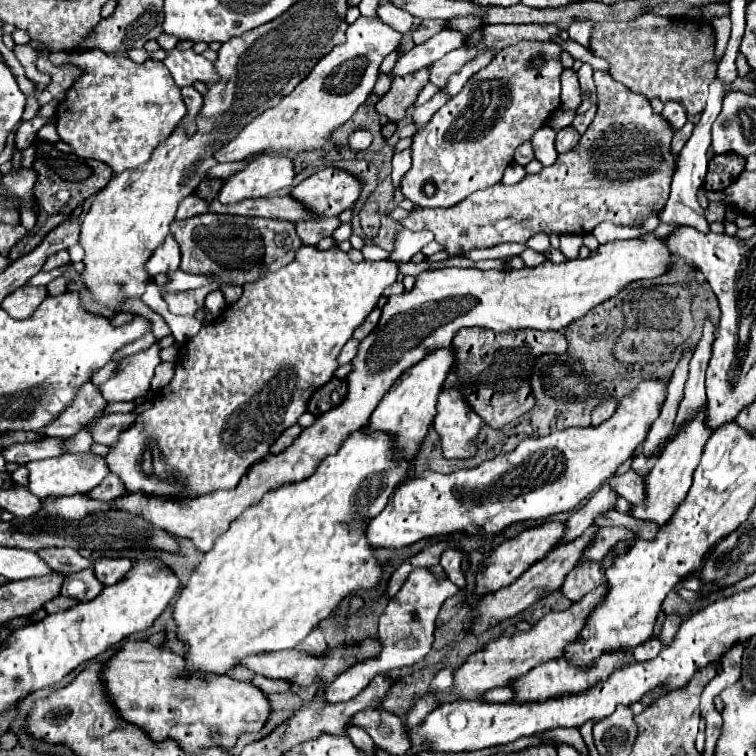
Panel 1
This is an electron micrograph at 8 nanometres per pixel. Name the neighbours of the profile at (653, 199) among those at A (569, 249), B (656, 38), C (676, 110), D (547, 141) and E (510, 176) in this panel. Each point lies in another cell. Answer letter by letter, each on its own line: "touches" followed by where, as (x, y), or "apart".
A: touches (572, 233)
B: touches (628, 87)
C: touches (667, 122)
D: touches (553, 162)
E: touches (513, 183)

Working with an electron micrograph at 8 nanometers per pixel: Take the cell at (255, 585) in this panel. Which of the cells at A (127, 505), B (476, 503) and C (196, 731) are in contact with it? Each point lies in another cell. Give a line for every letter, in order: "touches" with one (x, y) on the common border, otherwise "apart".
A: touches (283, 484)
B: touches (381, 512)
C: touches (200, 674)

